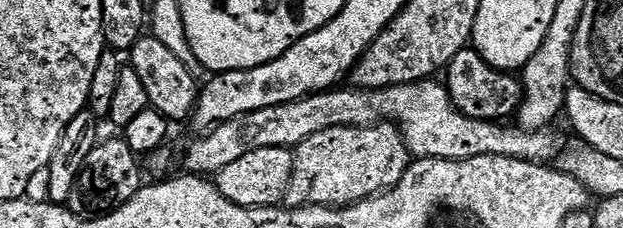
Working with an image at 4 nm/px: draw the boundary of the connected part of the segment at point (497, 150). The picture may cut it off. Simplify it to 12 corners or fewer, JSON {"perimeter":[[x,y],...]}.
{"perimeter":[[438,80],[331,88],[205,131],[187,171],[324,128],[396,124],[415,159],[550,164],[555,128],[464,116]]}

